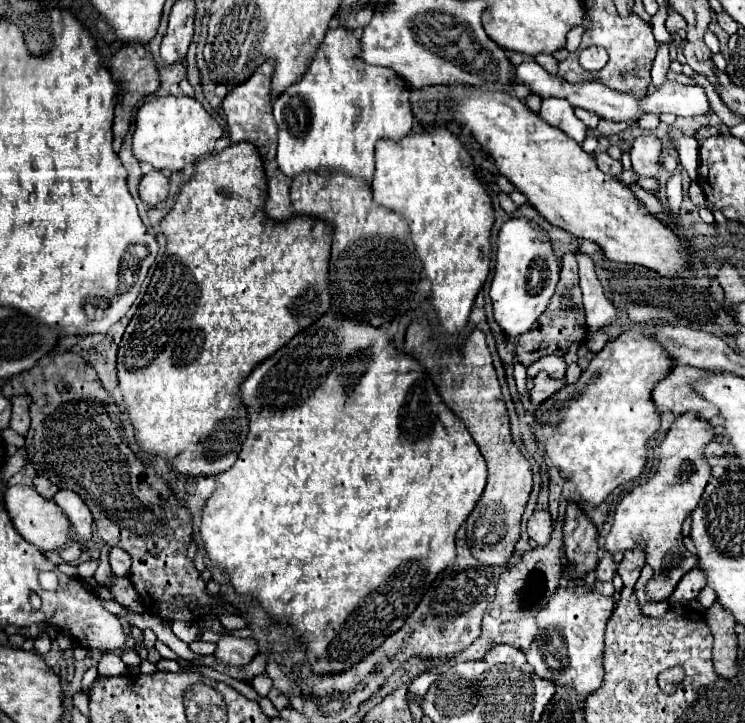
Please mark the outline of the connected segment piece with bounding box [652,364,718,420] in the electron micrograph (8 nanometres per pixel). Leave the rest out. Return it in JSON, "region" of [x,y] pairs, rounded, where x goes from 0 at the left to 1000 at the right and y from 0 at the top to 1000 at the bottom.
{"region":[[[907,503],[875,539],[875,556],[881,559],[883,570],[902,570],[905,575],[932,570],[945,581],[961,575],[964,567],[956,559],[948,559],[948,553],[926,534],[926,526],[942,517],[945,512]]]}

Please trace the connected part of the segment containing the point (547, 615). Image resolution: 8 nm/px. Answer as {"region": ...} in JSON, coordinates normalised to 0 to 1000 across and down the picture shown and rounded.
{"region":[[[765,805],[762,811],[749,811],[733,841],[728,841],[719,849],[722,863],[722,880],[717,882],[711,899],[706,902],[709,918],[717,924],[717,932],[728,941],[741,941],[744,949],[765,949],[776,960],[776,974],[781,976],[784,968],[792,963],[792,957],[800,957],[808,946],[808,899],[811,899],[811,871],[813,860],[824,841],[823,824],[808,824],[803,819],[784,816],[784,805]]]}

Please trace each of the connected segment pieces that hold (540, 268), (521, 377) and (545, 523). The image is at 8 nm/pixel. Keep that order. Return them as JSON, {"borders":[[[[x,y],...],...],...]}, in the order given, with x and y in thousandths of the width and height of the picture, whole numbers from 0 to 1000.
{"borders":[[[[690,302],[674,310],[663,351],[666,362],[658,393],[663,440],[685,467],[695,470],[695,465],[709,459],[719,440],[733,429],[744,407],[752,371],[733,321],[714,315],[706,302]]],[[[693,498],[690,501],[690,523],[693,523],[693,534],[698,545],[706,545],[706,509]]],[[[717,708],[709,719],[709,741],[722,752],[722,755],[733,755],[738,747],[738,736],[741,736],[741,716],[738,708]]]]}

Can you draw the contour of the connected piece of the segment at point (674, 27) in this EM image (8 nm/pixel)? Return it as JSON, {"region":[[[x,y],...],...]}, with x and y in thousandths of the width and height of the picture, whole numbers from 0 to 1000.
{"region":[[[901,12],[899,17],[897,17],[897,19],[898,19],[898,24],[893,30],[893,36],[898,44],[906,44],[913,40],[921,41],[922,39],[921,29],[907,14]]]}

